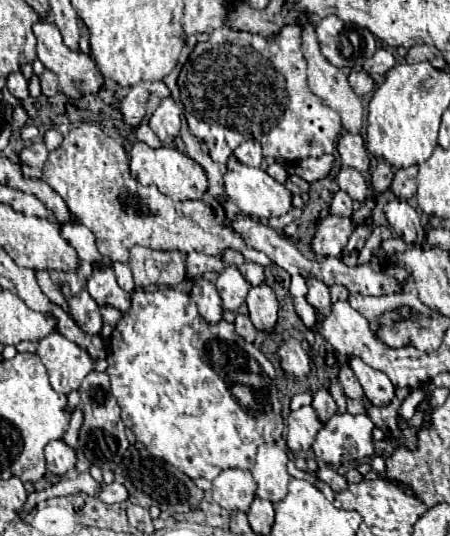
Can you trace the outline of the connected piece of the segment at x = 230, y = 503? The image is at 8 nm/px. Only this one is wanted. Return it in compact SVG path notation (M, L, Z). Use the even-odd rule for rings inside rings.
M223 470L213 480L213 500L225 510L249 512L255 500L255 482L247 470Z

